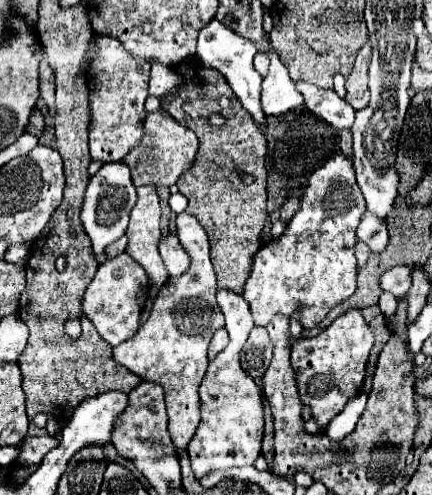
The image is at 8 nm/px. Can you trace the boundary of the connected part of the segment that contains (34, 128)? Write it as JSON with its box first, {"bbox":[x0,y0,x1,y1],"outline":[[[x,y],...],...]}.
{"bbox":[26,110,44,138],"outline":[[[32,110],[32,116],[30,116],[30,120],[28,120],[28,126],[26,126],[26,132],[30,132],[30,134],[34,134],[36,138],[40,138],[42,136],[42,130],[44,130],[44,116],[40,114],[40,110]]]}

